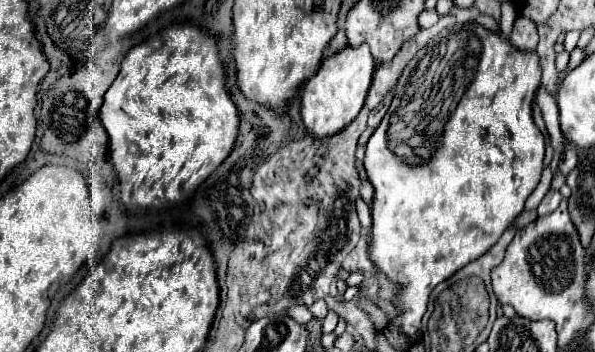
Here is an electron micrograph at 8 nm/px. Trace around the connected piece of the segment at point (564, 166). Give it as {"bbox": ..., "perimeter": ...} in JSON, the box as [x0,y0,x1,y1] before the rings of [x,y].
{"bbox":[559,146,577,176],"perimeter":[[[565,146],[565,152],[563,152],[563,158],[561,158],[561,162],[559,162],[559,170],[567,176],[567,172],[573,168],[577,164],[577,152],[575,152],[575,148],[573,146]]]}

